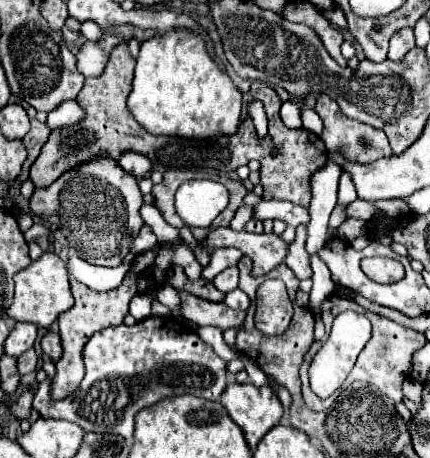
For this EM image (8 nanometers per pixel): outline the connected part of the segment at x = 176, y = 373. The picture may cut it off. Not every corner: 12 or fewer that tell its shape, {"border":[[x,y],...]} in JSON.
{"border":[[173,319],[89,339],[85,377],[33,409],[131,441],[137,411],[185,393],[217,401],[225,361]]}

